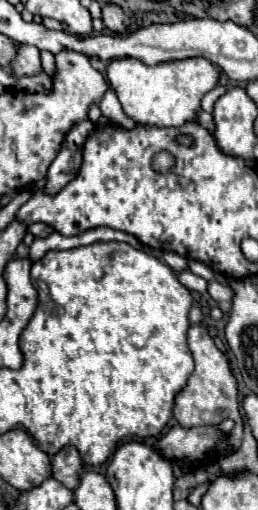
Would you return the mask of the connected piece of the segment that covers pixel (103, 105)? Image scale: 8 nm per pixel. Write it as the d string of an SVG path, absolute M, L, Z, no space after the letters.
M108 89L108 91L106 91L104 99L100 101L100 111L102 111L102 115L106 115L106 117L110 117L110 119L116 119L116 123L120 123L124 129L134 129L134 127L136 127L134 121L122 111L120 101L118 101L114 89Z

